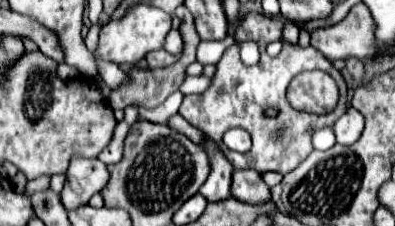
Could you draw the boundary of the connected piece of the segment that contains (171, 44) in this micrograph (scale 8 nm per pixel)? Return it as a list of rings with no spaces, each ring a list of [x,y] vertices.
[[[172,29],[168,35],[166,35],[166,43],[164,43],[164,49],[172,55],[178,55],[182,51],[182,37],[178,33],[178,29]]]

